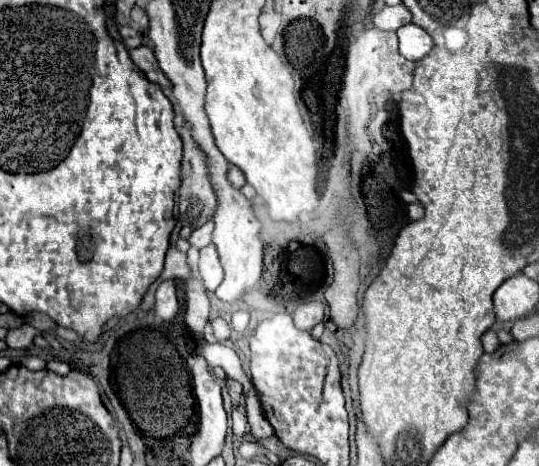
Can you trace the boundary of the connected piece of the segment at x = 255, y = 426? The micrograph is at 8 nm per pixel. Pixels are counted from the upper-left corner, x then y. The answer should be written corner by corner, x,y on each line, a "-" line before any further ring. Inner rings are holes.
251,389
251,393
247,395
245,409
247,409
247,421
249,421
249,431
251,431
251,435
257,437
257,439
271,437
271,435
273,435
273,427
267,423
267,419
265,419
263,413
261,413
261,405
259,405
259,399
257,399
255,389

